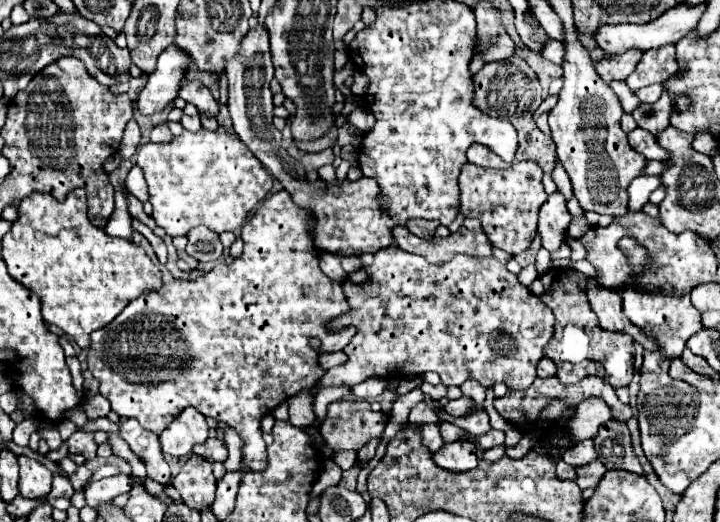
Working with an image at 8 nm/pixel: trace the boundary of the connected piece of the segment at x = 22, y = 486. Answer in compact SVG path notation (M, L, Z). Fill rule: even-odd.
M18 455L18 463L20 463L20 483L18 483L20 495L28 499L46 497L52 481L52 471L48 471L38 459L26 455Z

